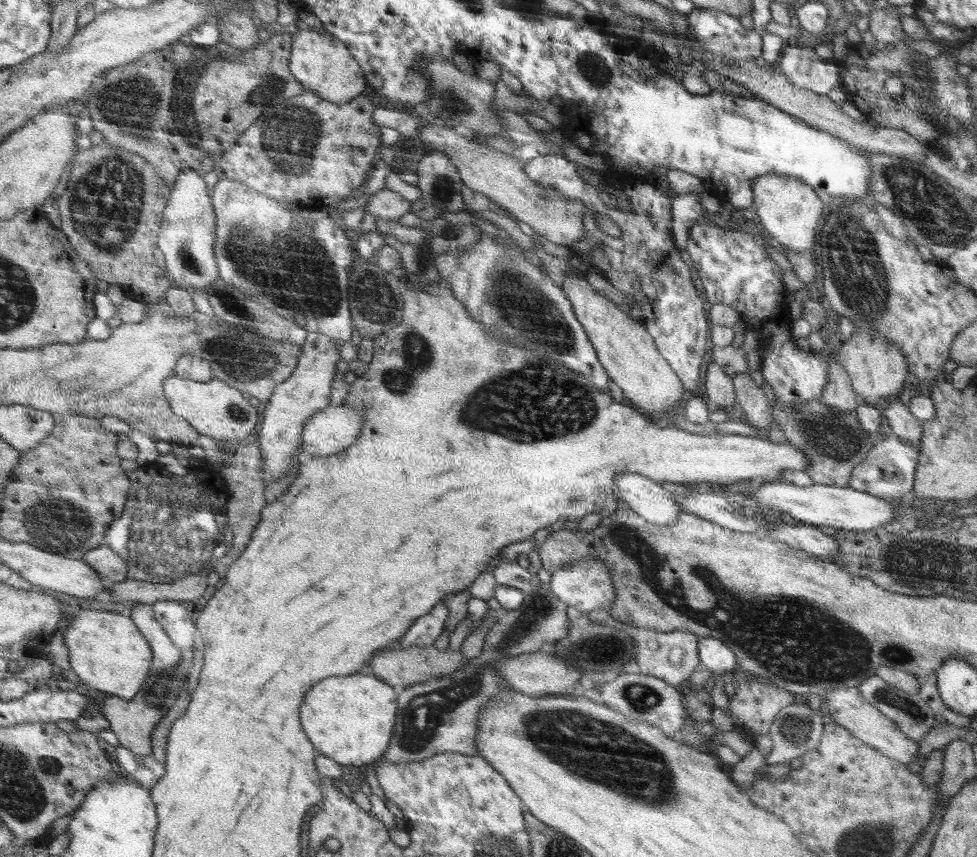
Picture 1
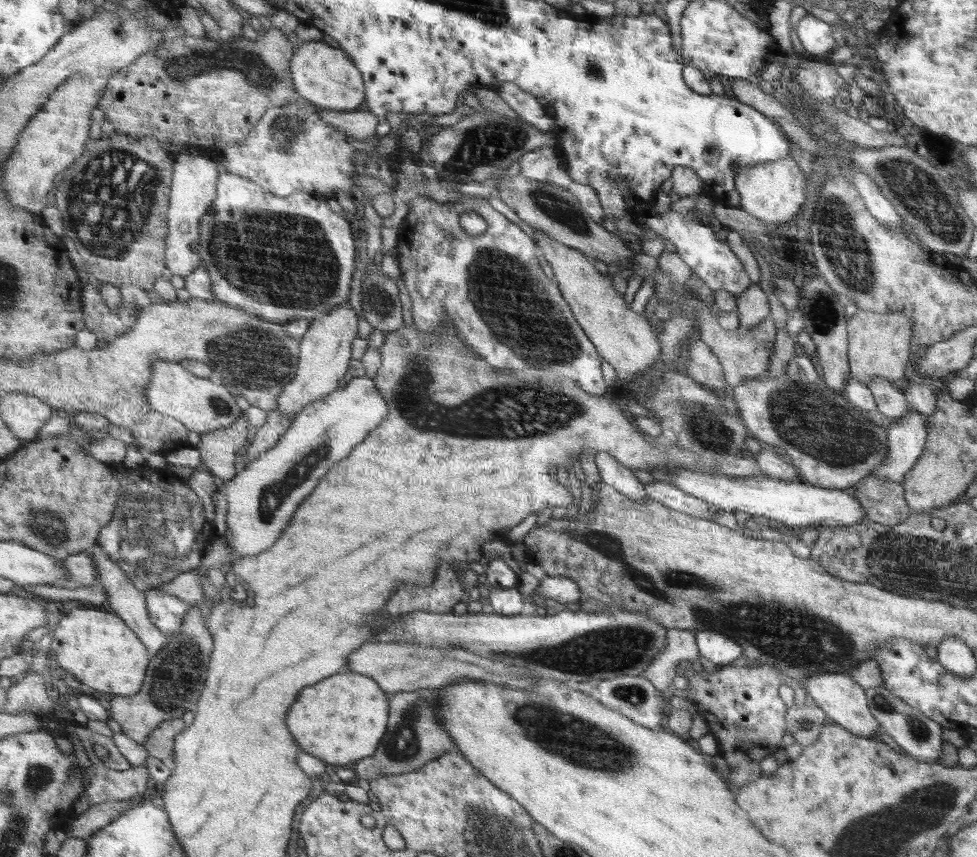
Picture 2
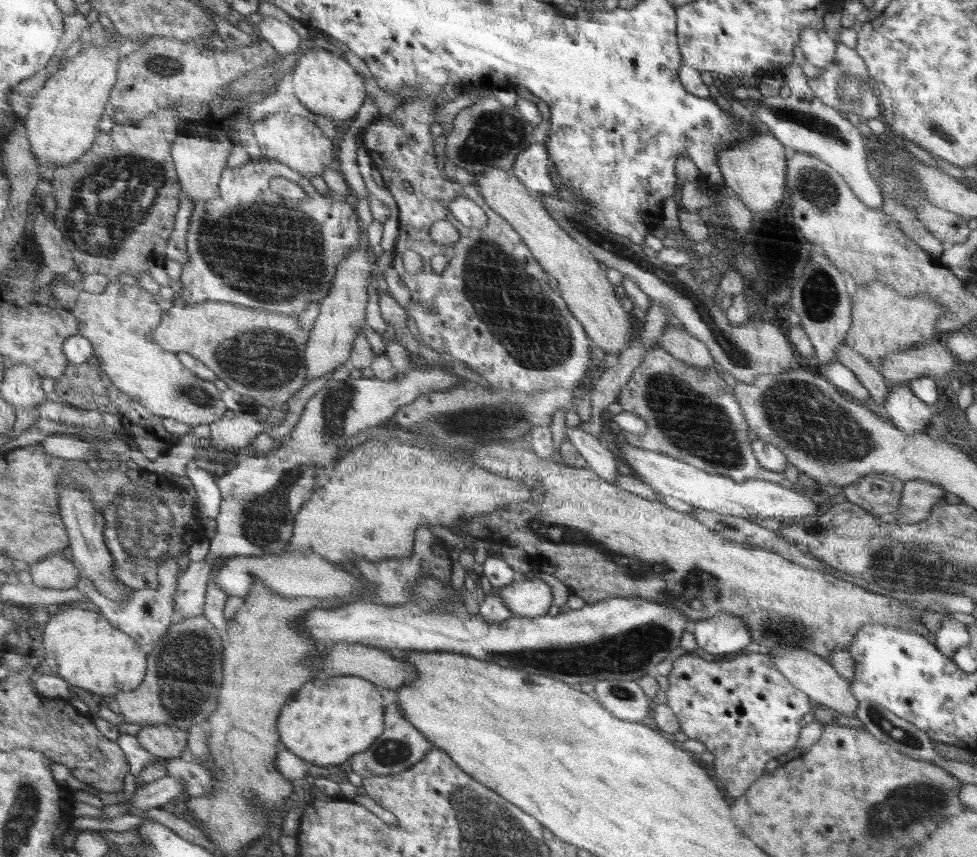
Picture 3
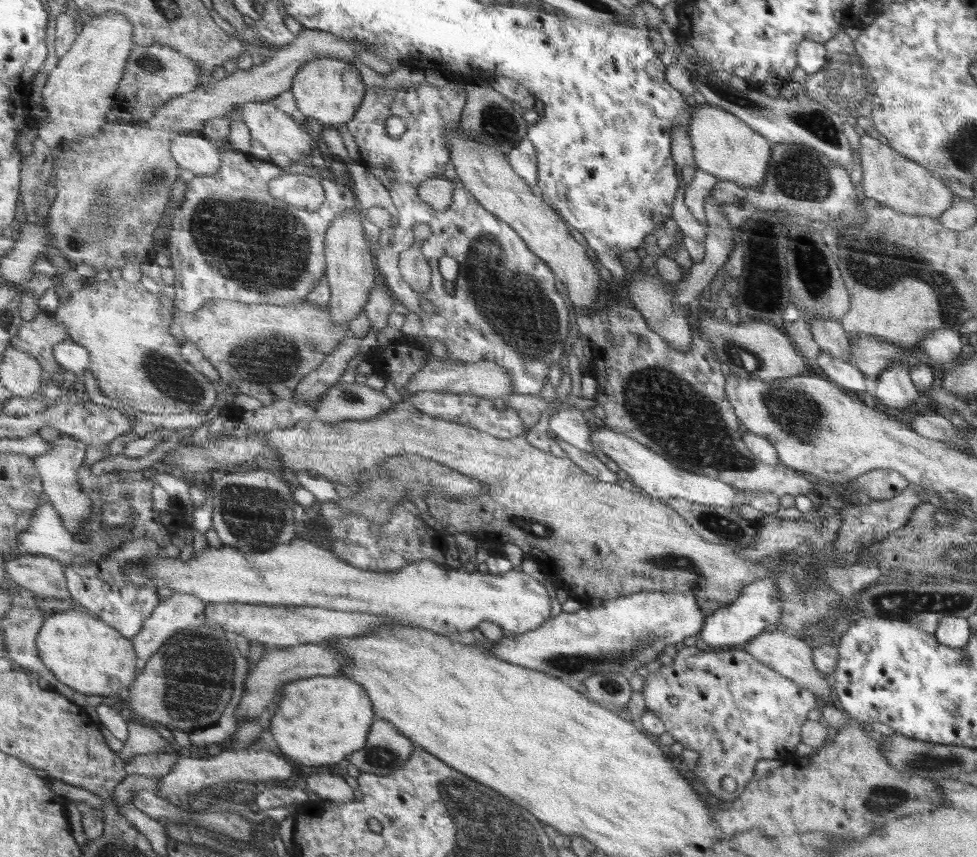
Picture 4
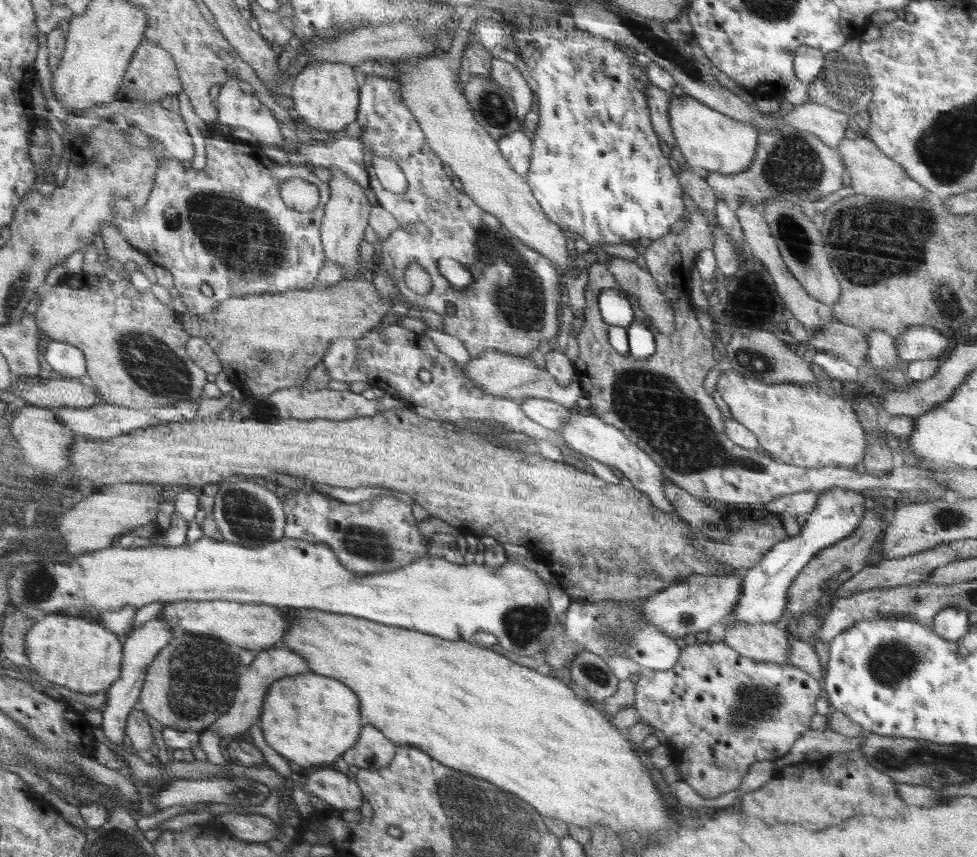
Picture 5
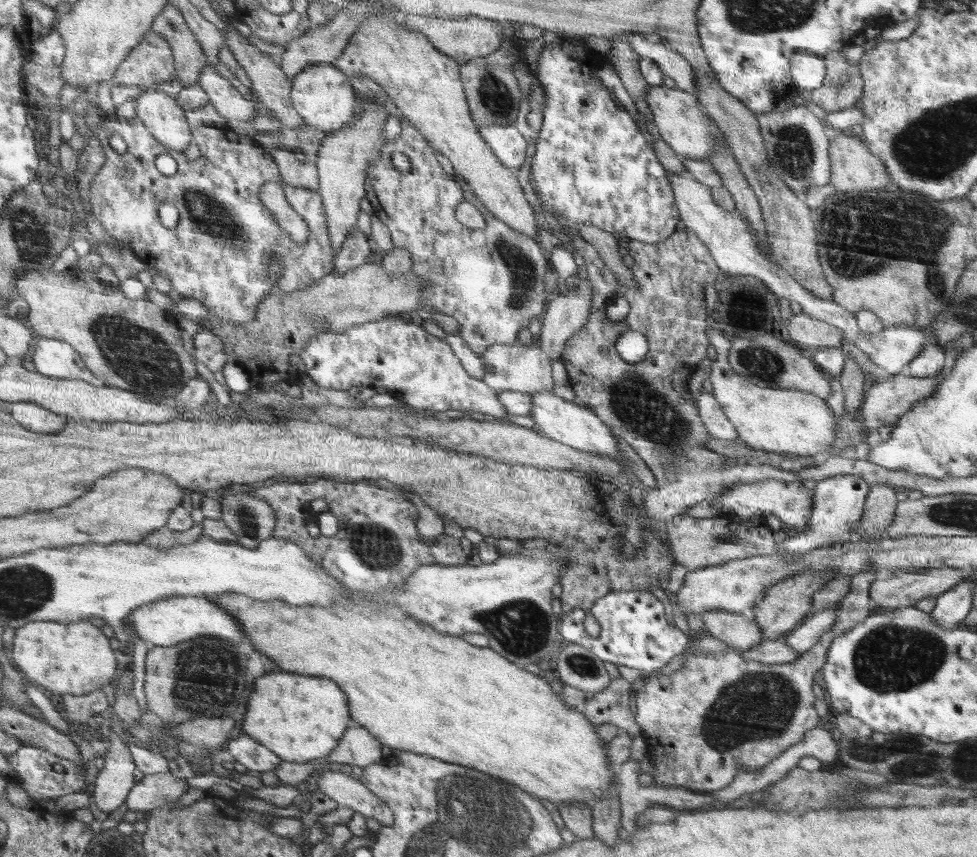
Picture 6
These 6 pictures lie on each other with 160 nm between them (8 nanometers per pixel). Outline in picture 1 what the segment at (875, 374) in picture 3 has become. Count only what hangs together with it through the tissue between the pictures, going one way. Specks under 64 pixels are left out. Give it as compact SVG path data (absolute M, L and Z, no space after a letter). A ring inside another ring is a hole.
M893 399L884 403L881 410L888 418L892 434L898 435L908 444L920 448L923 421L911 413L909 406L904 405L904 402L899 399Z

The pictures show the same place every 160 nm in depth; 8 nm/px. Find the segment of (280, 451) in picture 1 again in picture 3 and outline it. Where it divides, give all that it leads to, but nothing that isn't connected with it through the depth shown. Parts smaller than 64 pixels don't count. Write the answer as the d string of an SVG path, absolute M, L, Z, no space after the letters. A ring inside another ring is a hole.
M358 245L342 262L328 296L319 303L320 312L310 330L309 343L305 347L306 382L317 380L318 377L336 370L344 360L350 358L358 330L366 322L366 302L368 302L366 286L370 284L372 272L366 249L364 245Z

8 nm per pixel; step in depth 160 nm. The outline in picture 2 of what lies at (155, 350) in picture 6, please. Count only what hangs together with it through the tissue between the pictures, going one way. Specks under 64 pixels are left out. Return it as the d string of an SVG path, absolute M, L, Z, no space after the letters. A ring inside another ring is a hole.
M94 282L86 284L82 292L85 328L92 331L100 343L110 343L133 328L142 308L143 306L134 302L122 300L117 309L111 309L105 305ZM154 361L152 381L144 393L152 410L179 420L186 428L197 433L207 434L234 425L242 418L242 410L236 406L235 398L224 388L224 383L218 385L210 379L194 376L180 362Z

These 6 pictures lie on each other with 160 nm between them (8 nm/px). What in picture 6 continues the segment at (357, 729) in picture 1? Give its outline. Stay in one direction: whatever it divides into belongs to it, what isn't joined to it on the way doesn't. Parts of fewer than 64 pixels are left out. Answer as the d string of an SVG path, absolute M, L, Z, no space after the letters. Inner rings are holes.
M272 671L254 679L252 694L246 702L246 712L242 718L243 735L258 740L270 748L280 760L305 763L310 760L328 757L341 744L346 728L354 723L348 716L348 698L333 679L302 675L286 671Z

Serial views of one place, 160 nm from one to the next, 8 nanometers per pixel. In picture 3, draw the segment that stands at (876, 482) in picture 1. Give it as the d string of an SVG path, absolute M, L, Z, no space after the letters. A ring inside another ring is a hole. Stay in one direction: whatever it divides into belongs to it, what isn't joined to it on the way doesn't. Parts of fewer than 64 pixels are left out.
M908 382L893 384L886 395L884 410L898 430L906 434L920 434L934 415L932 406L920 400L909 387Z

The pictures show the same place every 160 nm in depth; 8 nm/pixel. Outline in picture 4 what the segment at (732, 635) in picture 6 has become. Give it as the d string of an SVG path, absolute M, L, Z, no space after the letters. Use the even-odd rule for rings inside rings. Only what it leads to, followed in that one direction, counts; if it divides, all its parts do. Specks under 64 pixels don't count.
M780 629L764 631L756 635L752 640L749 640L742 648L745 651L749 651L754 658L760 660L762 663L773 667L775 671L778 671L778 674L784 675L785 678L793 679L793 682L797 686L804 688L804 690L810 690L813 694L818 694L818 696L823 698L825 703L832 704L833 700L837 697L832 677L822 675L822 672L813 662L812 649L804 643L802 637L795 633Z

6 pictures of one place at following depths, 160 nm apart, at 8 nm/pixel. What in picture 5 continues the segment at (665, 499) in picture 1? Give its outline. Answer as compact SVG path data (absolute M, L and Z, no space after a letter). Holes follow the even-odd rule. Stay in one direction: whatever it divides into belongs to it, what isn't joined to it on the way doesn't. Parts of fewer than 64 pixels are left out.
M534 397L521 399L520 408L530 420L555 431L574 413L573 408L562 406L553 400Z

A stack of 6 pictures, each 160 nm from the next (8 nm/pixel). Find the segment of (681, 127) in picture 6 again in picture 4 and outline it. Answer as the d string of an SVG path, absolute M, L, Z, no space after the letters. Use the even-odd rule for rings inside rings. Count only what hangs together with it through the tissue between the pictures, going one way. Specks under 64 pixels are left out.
M708 103L693 107L692 124L687 130L694 155L695 166L717 179L759 189L772 162L773 143L754 130L744 119L730 114L720 106Z

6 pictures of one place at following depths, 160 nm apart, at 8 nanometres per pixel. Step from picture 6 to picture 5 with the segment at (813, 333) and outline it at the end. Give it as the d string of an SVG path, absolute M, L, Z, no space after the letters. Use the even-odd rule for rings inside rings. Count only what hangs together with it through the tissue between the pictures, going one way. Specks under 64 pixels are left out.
M829 322L820 332L811 334L812 348L822 348L822 352L832 353L862 368L868 352L868 332L856 328L853 324Z

